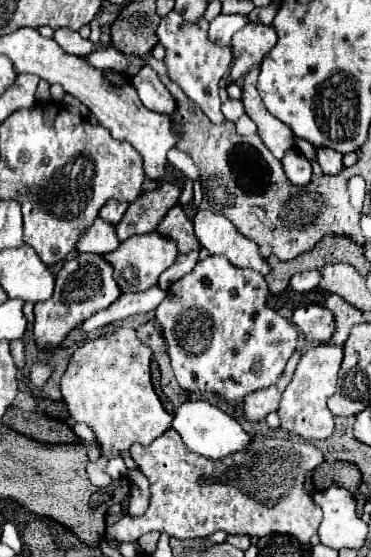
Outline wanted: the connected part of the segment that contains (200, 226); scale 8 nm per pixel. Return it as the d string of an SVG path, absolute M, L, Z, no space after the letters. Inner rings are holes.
M199 210L193 218L195 236L209 254L225 254L227 260L237 268L251 268L269 274L269 264L259 254L253 240L245 238L225 216L213 214L211 210Z

